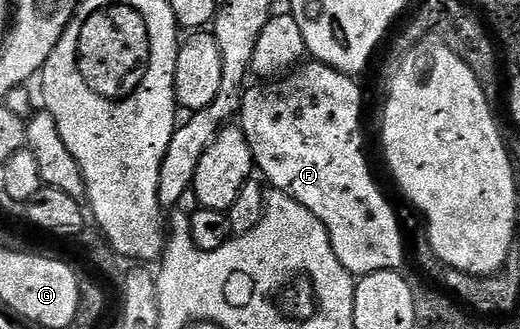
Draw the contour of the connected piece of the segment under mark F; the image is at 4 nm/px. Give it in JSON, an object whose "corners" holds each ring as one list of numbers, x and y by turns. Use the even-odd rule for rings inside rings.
{"corners":[[315,60,305,61,303,64,297,65,291,72,283,75,279,80,268,80,263,84,256,84,260,86,249,85,245,89,244,99,240,102,238,128,244,133,246,140,250,144,255,169,259,173,260,170,264,173,265,179,263,178,263,181,272,190,281,190,283,194,298,200,298,204,302,204,307,210,314,212,314,216,318,216,318,220,322,220,322,224,330,236,334,256,338,256,338,260,348,270,349,274,363,276,374,272,382,272,383,270,399,271,401,269,400,265,404,262,404,238,400,235,400,222,396,219,391,204,384,199,379,184,372,179,372,170,368,167,367,156,364,155,364,138,360,135,360,86,356,82,359,81,351,74,343,74]]}

